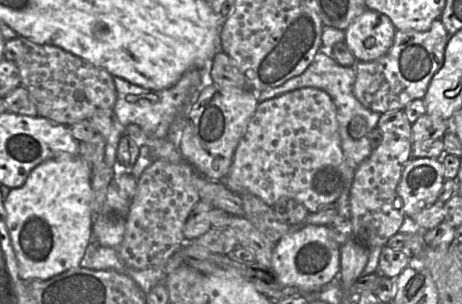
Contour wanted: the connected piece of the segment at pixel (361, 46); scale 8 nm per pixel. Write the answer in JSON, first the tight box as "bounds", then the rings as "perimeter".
{"bounds":[344,8,395,62],"perimeter":[[[366,8],[344,31],[344,42],[356,61],[369,62],[390,49],[395,31],[386,15]]]}

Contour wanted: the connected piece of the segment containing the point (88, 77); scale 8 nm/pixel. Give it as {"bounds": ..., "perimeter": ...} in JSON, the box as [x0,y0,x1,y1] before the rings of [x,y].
{"bounds":[15,41,117,127],"perimeter":[[[23,41],[23,51],[15,63],[38,116],[70,127],[89,120],[97,109],[113,109],[117,99],[113,75],[57,46]]]}

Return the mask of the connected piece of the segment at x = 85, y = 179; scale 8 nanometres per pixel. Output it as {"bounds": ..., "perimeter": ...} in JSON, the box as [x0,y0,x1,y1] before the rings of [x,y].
{"bounds":[3,153,92,282],"perimeter":[[[61,153],[37,165],[19,188],[10,190],[3,200],[6,223],[18,262],[19,276],[24,282],[48,280],[71,268],[80,266],[87,246],[92,241],[92,172],[79,155]]]}

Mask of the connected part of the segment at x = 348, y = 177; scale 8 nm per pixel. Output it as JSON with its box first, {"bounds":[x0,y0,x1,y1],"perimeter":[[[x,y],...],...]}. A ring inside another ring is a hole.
{"bounds":[257,50,381,218],"perimeter":[[[319,50],[308,68],[298,76],[295,76],[280,86],[262,90],[257,93],[259,102],[277,97],[284,93],[304,87],[315,87],[325,91],[336,106],[339,135],[344,158],[344,187],[336,200],[338,215],[350,218],[350,190],[357,167],[372,153],[368,134],[377,127],[381,113],[371,111],[364,107],[353,94],[355,81],[354,67],[343,67],[339,65],[327,50]]]}

